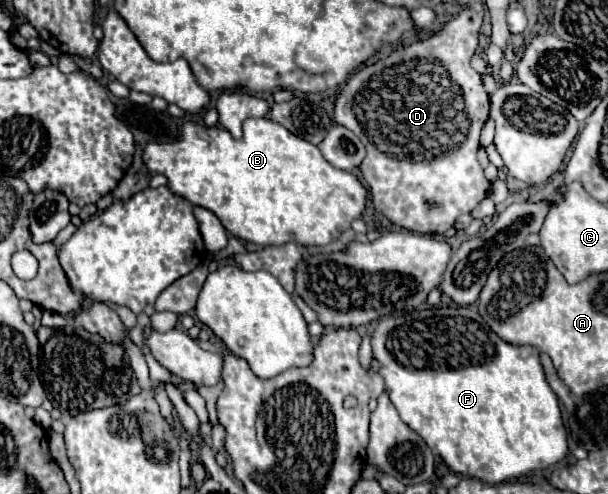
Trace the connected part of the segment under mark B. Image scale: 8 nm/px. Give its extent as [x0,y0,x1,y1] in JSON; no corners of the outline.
[144,118,368,246]

